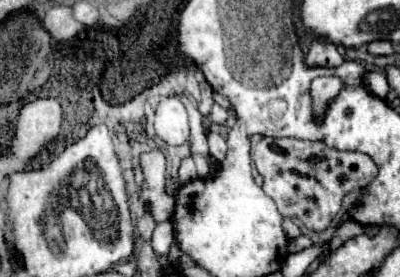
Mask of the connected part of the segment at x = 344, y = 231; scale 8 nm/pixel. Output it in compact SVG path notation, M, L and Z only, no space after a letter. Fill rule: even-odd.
M345 219L345 223L337 229L335 237L331 239L331 249L329 249L329 251L335 251L335 249L341 247L347 239L353 239L353 237L357 237L357 235L361 235L361 233L363 233L363 227L361 227L359 223L355 223L353 219Z

